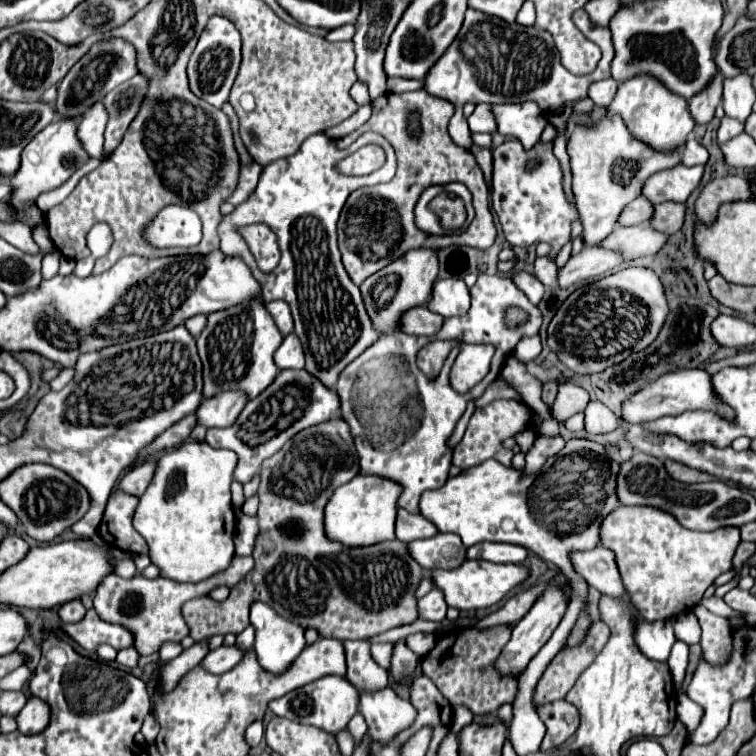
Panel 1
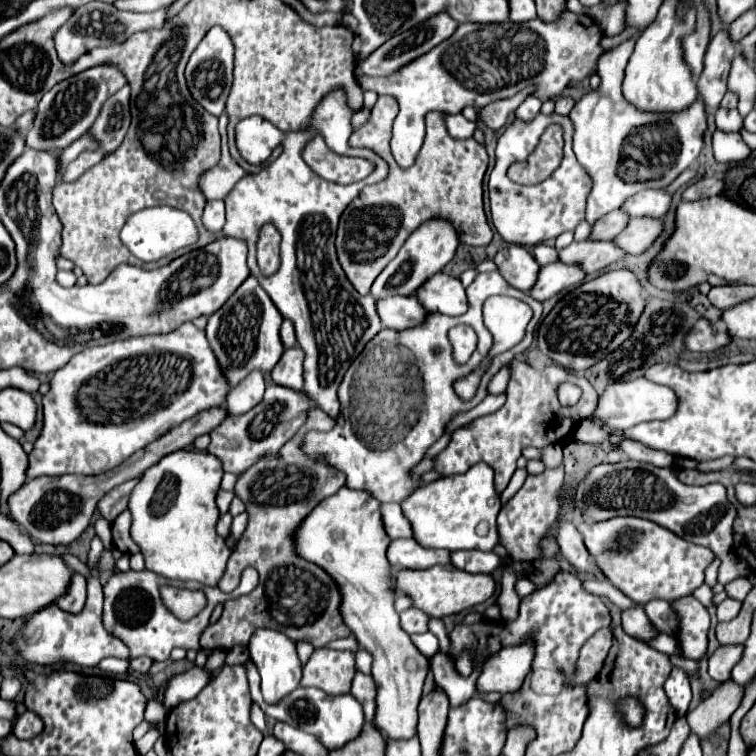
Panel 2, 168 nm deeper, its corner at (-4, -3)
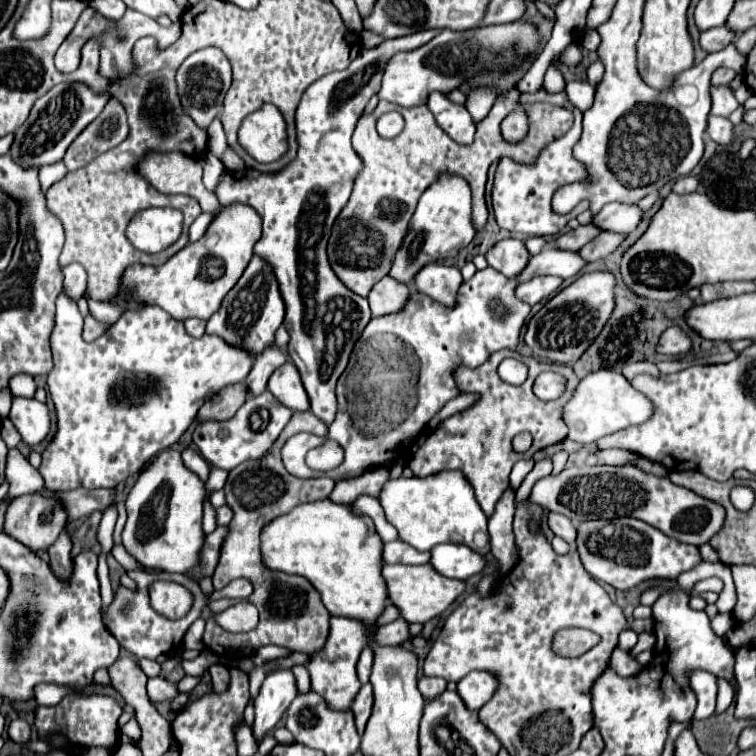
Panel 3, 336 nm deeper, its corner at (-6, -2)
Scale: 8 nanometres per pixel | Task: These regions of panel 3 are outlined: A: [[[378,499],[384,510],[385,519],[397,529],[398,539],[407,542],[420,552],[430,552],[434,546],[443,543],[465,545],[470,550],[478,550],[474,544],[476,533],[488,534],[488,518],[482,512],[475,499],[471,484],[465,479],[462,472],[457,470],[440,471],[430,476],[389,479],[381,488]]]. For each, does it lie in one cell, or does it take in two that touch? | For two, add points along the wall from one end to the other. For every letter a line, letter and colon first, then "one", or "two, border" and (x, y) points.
A: one

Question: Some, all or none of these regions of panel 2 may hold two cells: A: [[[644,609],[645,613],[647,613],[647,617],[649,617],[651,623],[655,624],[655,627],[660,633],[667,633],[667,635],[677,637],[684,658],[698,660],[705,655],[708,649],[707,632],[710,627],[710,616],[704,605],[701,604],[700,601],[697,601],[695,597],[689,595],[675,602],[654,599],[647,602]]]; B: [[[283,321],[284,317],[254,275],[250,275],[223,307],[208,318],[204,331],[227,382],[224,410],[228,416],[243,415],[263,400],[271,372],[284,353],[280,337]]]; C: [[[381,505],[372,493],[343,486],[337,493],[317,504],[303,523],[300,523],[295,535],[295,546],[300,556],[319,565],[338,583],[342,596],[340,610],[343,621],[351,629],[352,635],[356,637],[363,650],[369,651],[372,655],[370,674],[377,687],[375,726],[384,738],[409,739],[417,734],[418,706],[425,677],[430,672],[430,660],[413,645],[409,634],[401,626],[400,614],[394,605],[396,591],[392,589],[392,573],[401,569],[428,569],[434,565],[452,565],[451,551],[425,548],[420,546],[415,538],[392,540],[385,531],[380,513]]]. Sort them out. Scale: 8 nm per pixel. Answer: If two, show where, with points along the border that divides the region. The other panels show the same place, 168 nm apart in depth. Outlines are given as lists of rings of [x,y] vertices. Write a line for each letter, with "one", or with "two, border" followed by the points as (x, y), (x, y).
A: two, border (672, 602), (672, 606), (680, 619), (676, 633), (677, 636)
B: two, border (267, 382), (258, 370), (252, 370), (234, 386), (228, 388)
C: two, border (392, 540), (386, 548), (385, 554), (389, 566), (393, 570)

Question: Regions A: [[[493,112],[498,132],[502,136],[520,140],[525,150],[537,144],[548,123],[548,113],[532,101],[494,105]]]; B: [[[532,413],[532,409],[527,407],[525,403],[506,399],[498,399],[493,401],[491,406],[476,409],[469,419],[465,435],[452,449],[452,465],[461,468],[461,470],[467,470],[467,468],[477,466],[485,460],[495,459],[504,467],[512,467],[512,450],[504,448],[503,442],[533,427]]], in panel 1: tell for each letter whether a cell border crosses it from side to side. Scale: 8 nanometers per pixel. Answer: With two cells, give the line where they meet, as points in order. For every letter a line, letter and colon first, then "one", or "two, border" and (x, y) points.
A: one
B: one

